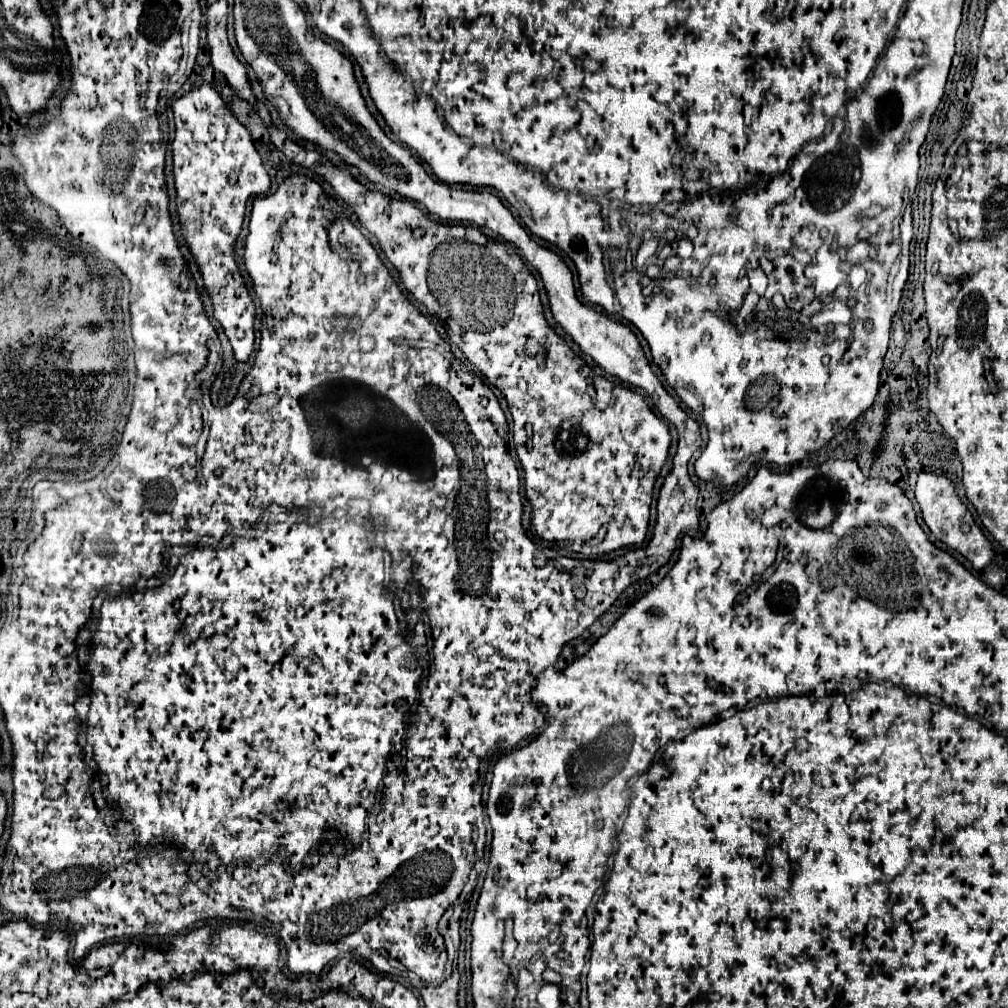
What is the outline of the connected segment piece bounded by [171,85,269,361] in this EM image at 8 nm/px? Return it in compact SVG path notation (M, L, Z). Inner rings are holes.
M202 85L177 99L173 115L175 141L171 143L171 151L181 235L197 261L205 283L203 289L213 301L213 317L225 329L237 361L247 361L255 341L255 303L249 299L249 291L235 265L233 243L243 225L247 199L269 193L269 175L249 131L233 117L210 85Z

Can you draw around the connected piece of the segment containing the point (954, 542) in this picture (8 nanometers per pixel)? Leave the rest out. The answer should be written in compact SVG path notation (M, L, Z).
M921 473L919 479L917 479L917 485L915 485L915 499L921 507L923 521L931 529L931 533L939 541L943 541L947 547L951 547L953 551L967 557L971 561L973 569L981 571L993 561L995 553L993 553L989 539L983 535L981 527L971 517L965 503L957 497L957 493L955 493L955 489L953 489L953 485L949 483L947 477L939 477L939 475L933 475L933 473Z

